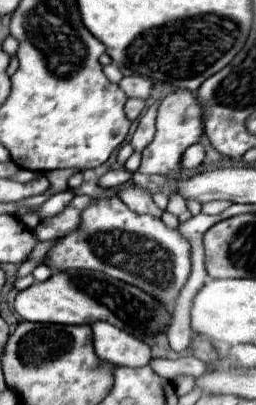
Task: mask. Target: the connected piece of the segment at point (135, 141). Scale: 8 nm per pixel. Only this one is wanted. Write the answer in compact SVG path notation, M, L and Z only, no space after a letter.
M156 104L152 106L152 108L148 108L148 112L140 118L140 124L138 124L138 128L136 128L136 132L134 132L134 136L132 136L132 140L130 140L130 144L134 146L134 150L136 152L142 152L150 142L152 142L152 138L154 138L154 120L156 120Z

